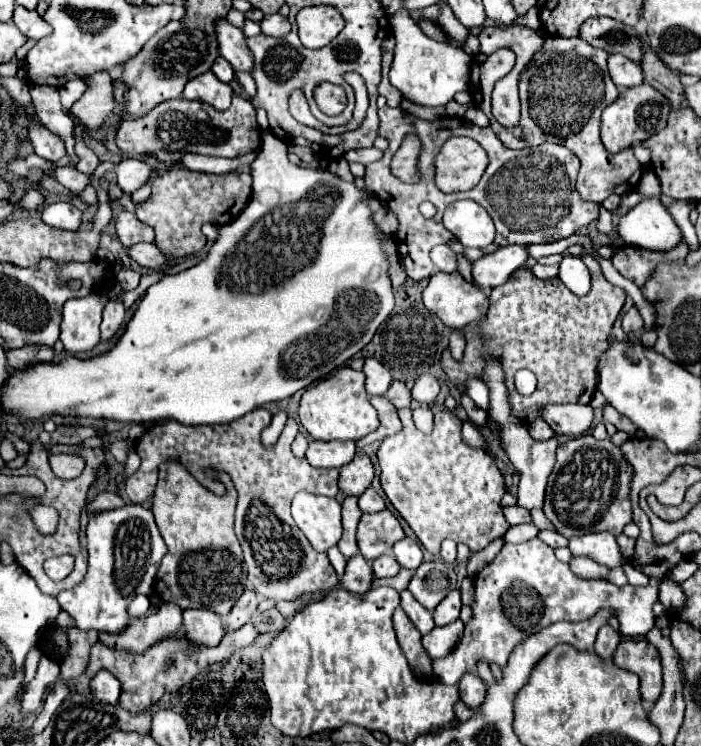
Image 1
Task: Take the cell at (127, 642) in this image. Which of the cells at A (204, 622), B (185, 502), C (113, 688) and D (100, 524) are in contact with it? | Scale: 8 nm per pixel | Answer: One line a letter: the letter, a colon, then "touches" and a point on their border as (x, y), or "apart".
A: touches (182, 621)
B: touches (174, 603)
C: apart
D: touches (115, 632)

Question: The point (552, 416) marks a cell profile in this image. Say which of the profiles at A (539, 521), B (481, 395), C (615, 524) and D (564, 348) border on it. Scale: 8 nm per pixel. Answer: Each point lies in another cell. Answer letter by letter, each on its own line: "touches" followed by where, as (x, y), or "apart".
A: apart
B: apart
C: touches (580, 435)
D: touches (563, 403)

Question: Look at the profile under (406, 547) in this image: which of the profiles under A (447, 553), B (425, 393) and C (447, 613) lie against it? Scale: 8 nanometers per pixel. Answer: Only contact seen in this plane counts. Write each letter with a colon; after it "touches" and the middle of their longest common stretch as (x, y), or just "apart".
A: apart
B: apart
C: apart

